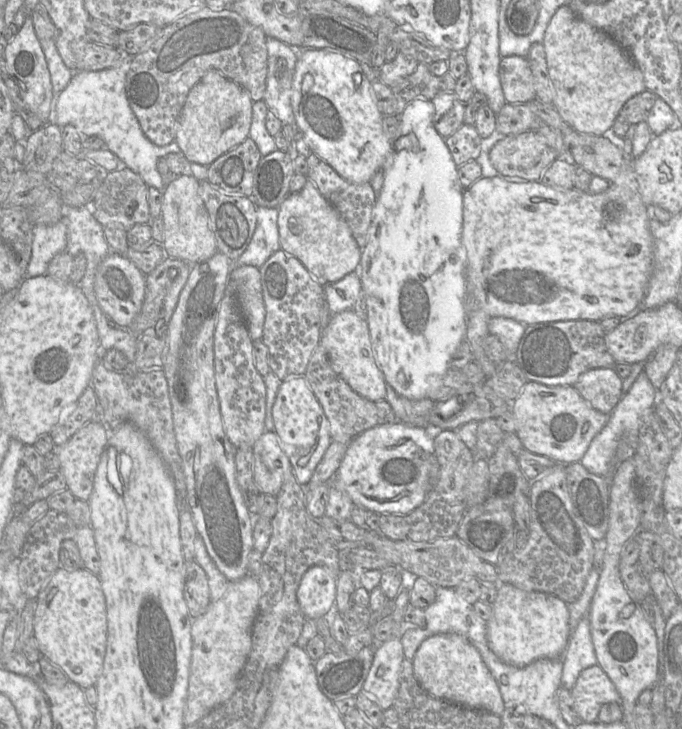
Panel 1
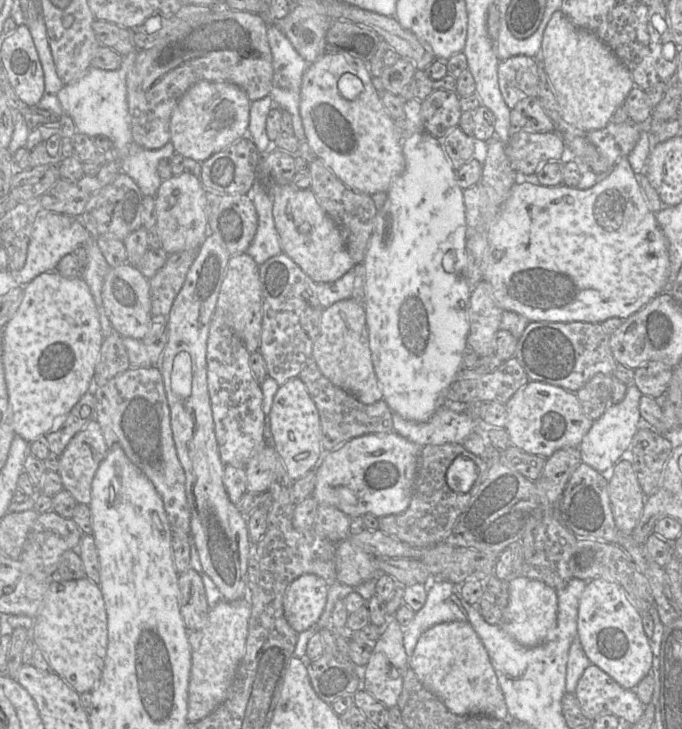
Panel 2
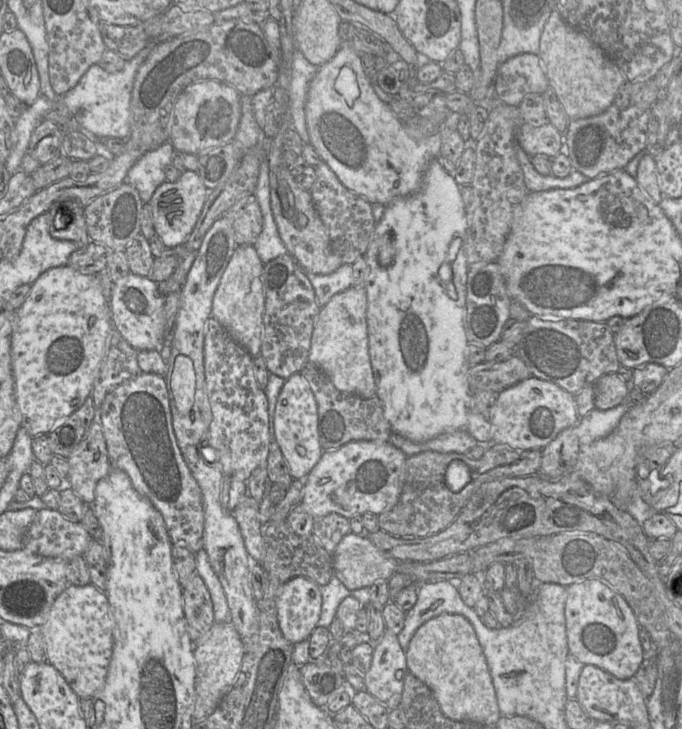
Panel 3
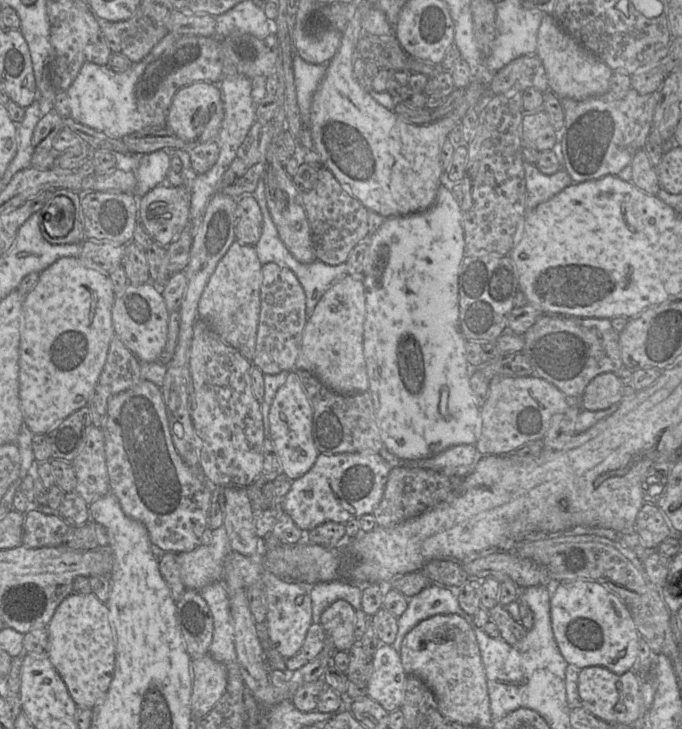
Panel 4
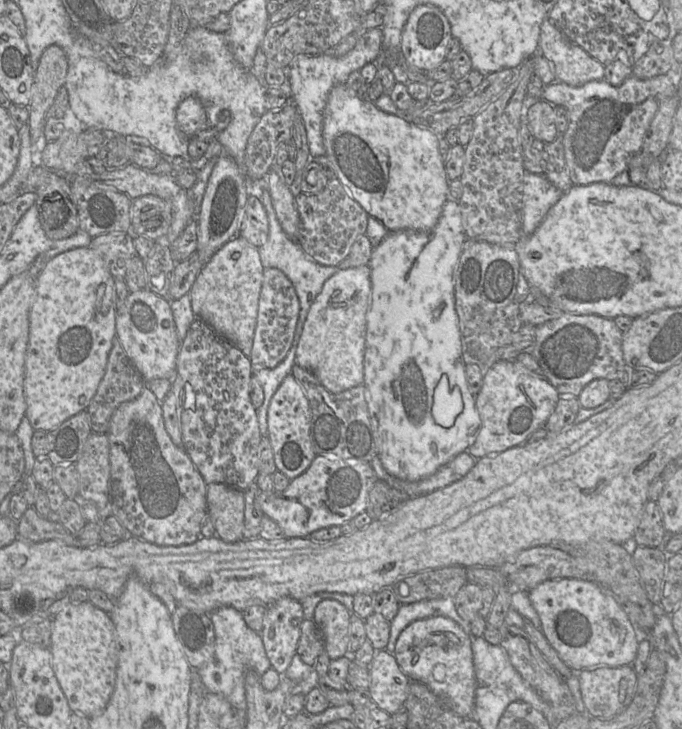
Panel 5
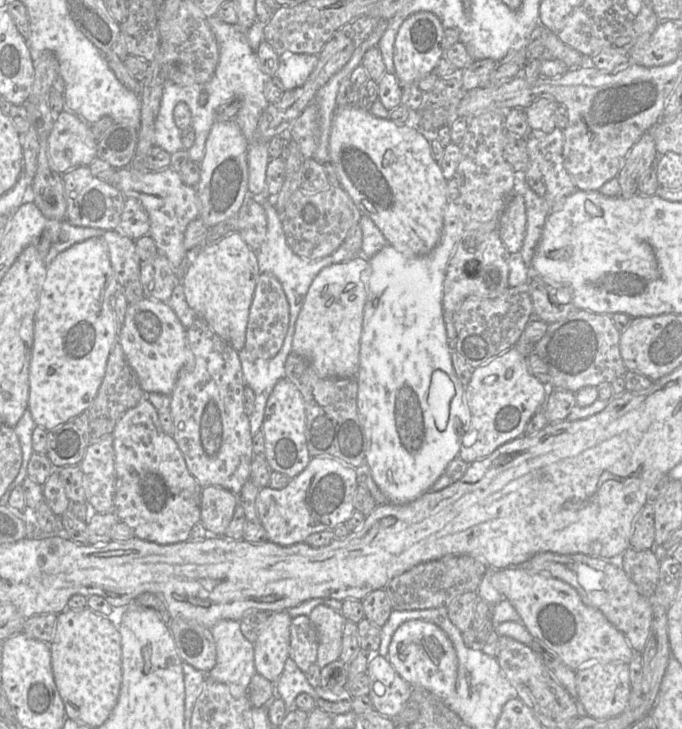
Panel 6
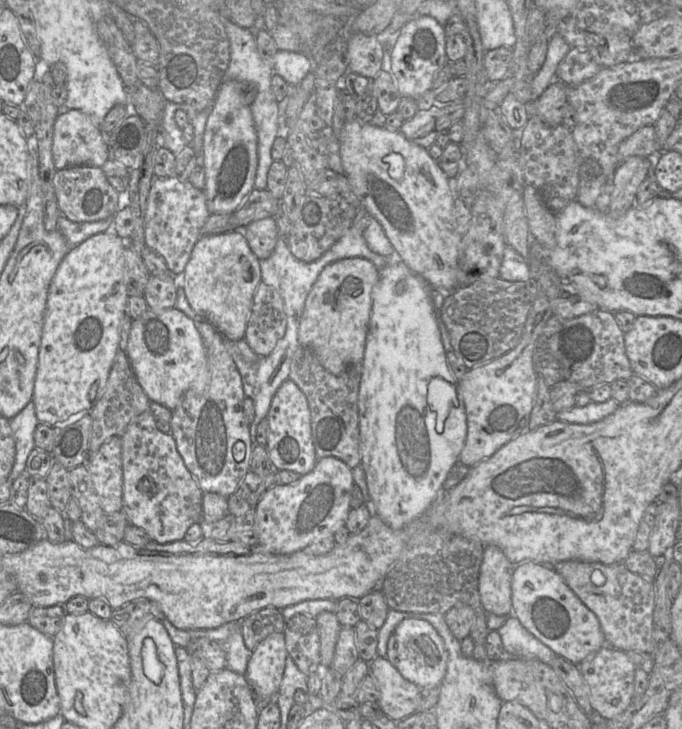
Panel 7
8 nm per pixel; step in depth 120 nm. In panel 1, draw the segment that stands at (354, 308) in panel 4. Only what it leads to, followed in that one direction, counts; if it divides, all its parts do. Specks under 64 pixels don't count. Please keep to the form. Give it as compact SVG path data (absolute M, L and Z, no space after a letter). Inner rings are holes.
M353 310L332 315L322 329L320 344L325 348L334 372L357 394L370 401L385 399L387 383L375 358L366 320L357 316Z

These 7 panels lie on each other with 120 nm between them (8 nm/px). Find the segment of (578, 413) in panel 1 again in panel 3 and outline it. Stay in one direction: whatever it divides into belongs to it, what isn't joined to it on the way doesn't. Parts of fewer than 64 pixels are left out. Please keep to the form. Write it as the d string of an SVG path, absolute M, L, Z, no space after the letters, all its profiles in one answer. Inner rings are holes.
M530 376L497 394L488 421L492 428L493 443L516 450L541 451L562 430L576 426L579 419L574 395L555 383Z

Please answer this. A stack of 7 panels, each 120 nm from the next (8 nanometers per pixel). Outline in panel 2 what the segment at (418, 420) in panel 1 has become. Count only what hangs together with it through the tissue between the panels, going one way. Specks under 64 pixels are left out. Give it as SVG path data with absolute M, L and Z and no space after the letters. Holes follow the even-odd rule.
M443 406L423 423L409 421L392 413L393 431L420 447L445 443L462 444L471 433L482 434L479 419Z

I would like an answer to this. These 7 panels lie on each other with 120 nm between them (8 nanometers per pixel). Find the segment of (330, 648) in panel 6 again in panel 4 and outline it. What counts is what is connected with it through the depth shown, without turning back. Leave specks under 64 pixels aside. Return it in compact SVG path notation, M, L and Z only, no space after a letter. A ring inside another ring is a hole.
M337 600L330 604L321 614L319 624L329 636L337 651L349 652L356 643L354 637L356 610L345 600Z

